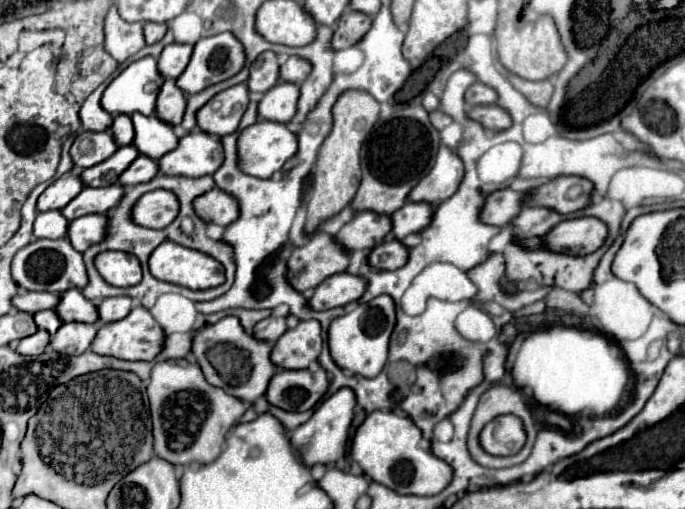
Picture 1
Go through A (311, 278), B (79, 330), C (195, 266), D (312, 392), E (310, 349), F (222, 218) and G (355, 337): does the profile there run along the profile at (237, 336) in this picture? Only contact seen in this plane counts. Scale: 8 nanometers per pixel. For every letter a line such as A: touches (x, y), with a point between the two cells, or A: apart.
A: apart
B: apart
C: apart
D: touches (269, 381)
E: touches (270, 360)
F: apart
G: apart

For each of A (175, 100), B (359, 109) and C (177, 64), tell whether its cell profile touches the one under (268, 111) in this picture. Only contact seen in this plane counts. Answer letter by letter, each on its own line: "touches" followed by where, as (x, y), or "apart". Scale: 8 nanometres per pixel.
A: apart
B: apart
C: apart

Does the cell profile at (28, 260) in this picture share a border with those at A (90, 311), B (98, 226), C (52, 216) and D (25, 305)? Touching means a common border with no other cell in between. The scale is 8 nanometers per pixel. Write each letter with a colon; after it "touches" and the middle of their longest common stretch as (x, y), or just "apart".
A: touches (70, 288)
B: touches (72, 245)
C: touches (49, 238)
D: touches (40, 290)

